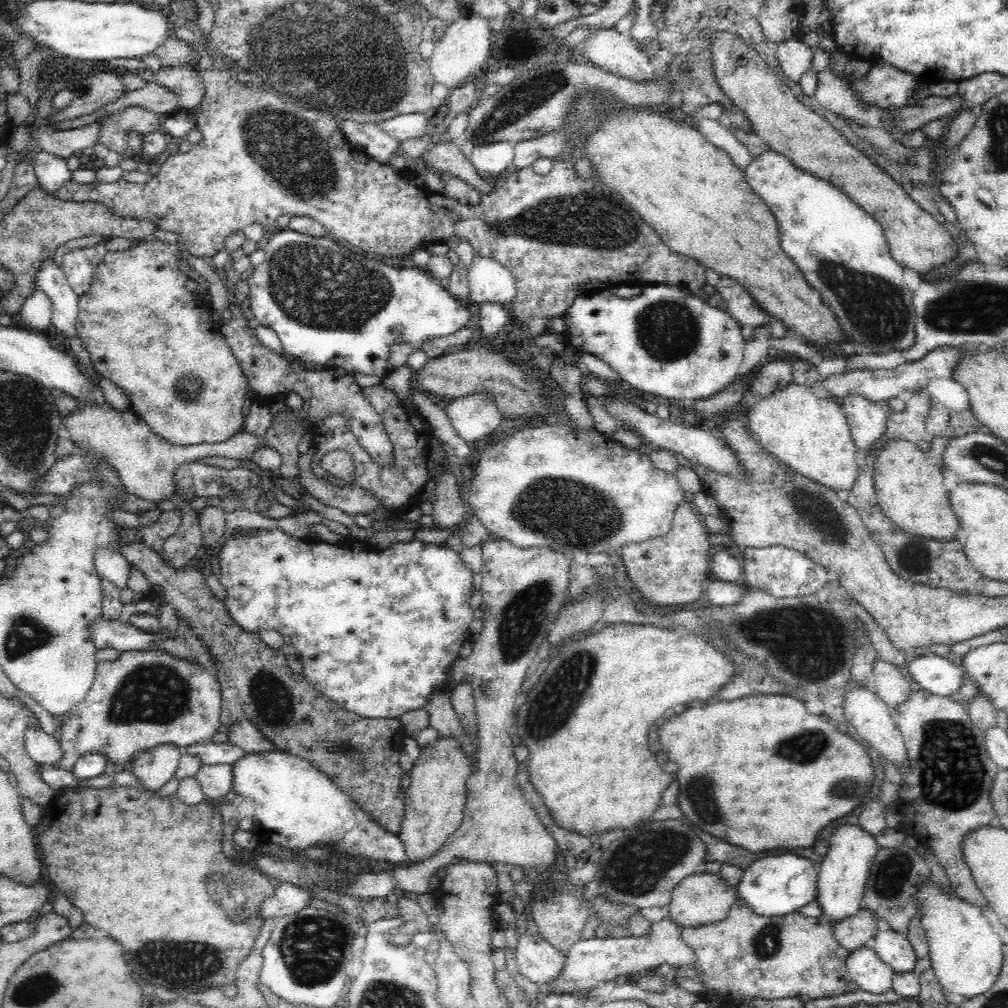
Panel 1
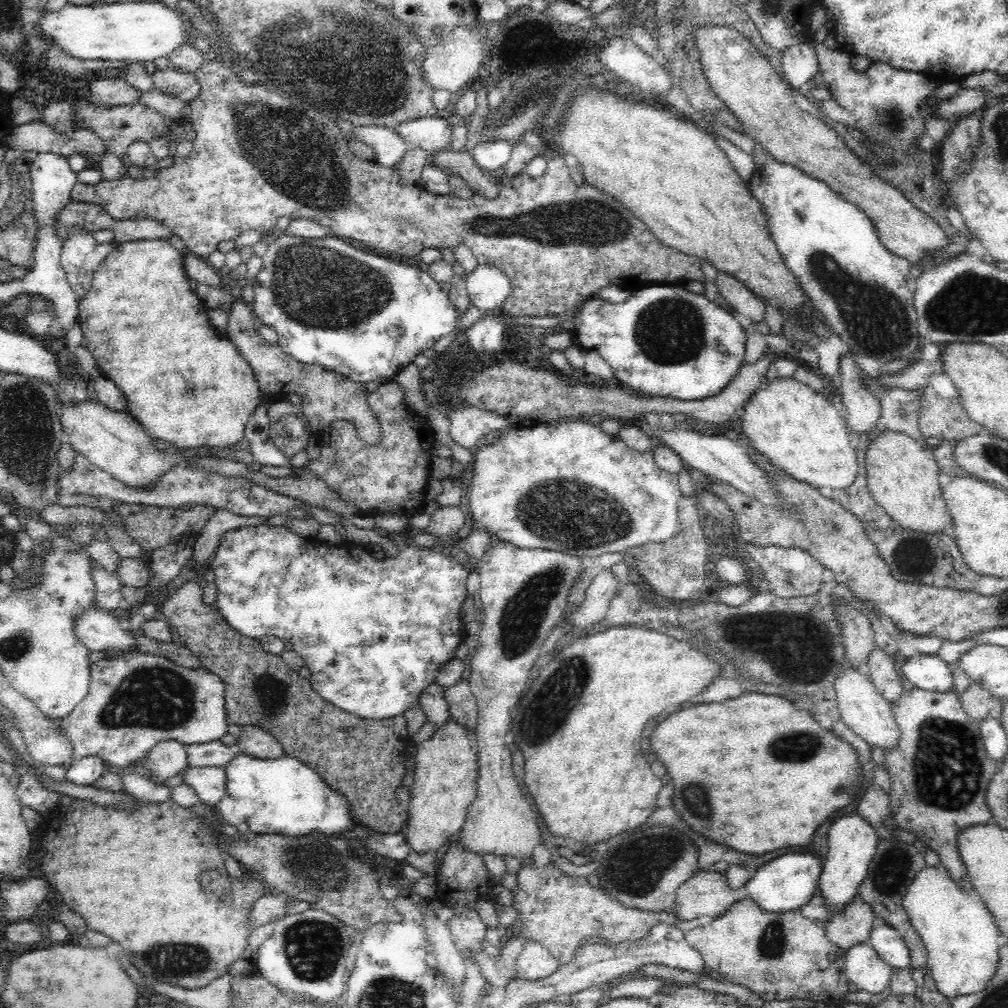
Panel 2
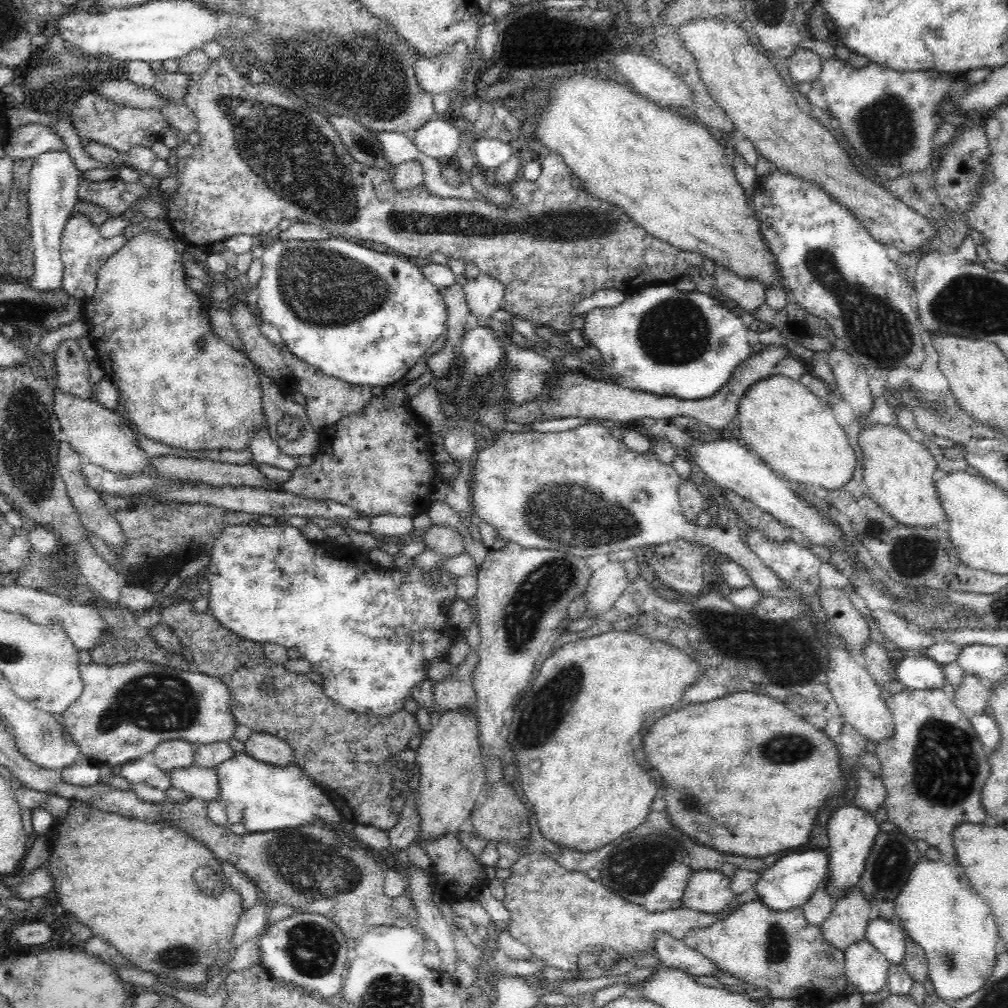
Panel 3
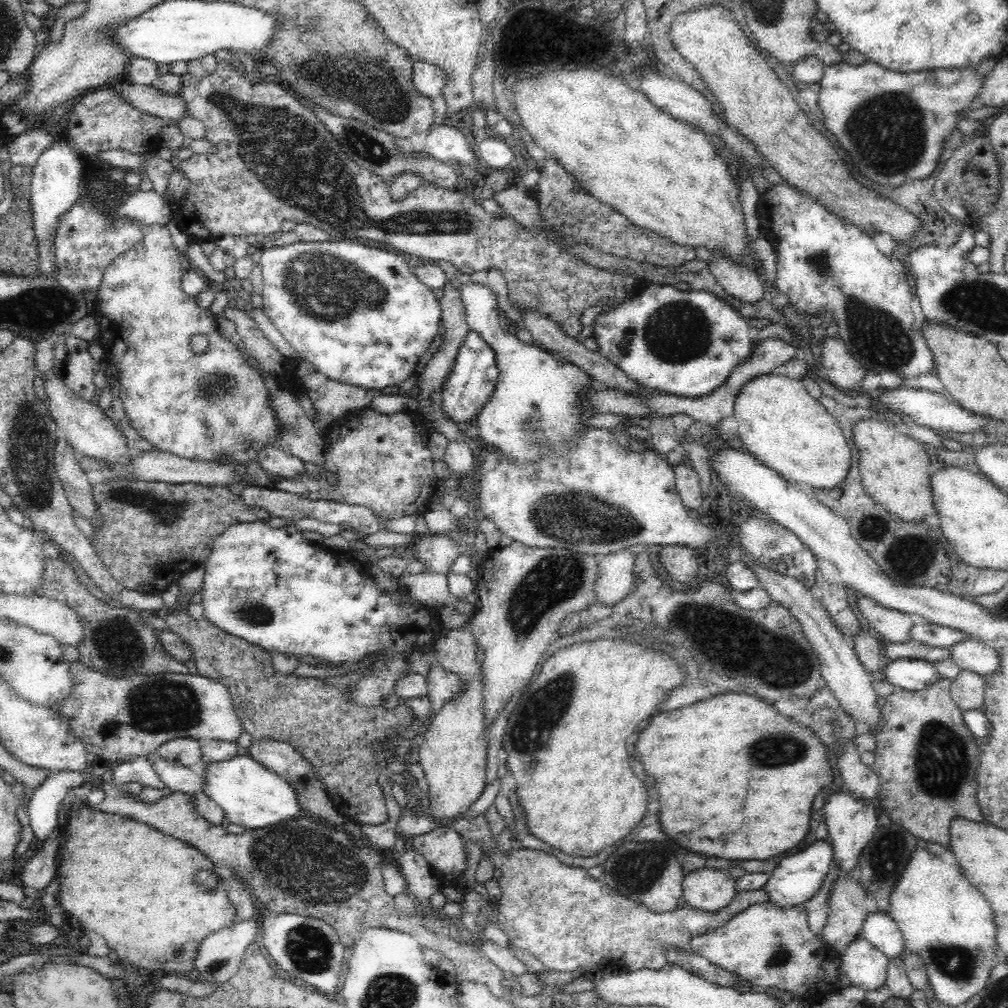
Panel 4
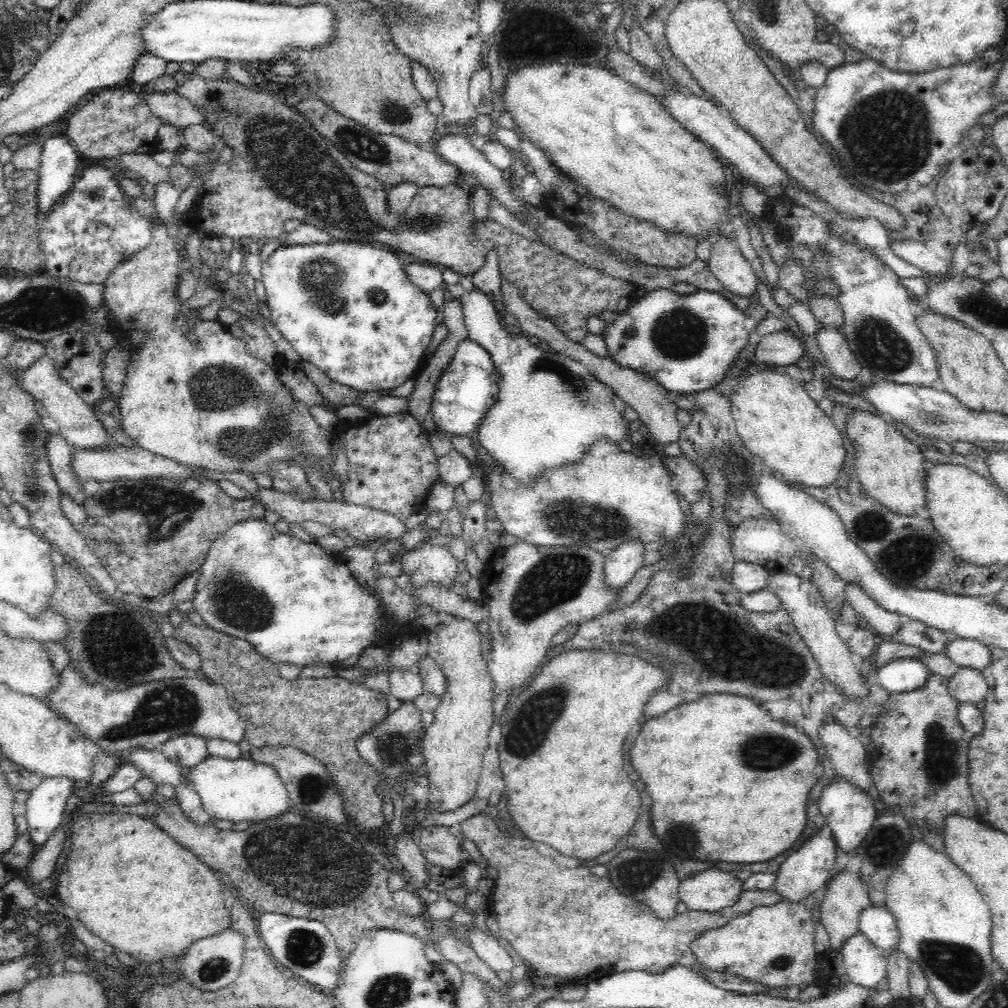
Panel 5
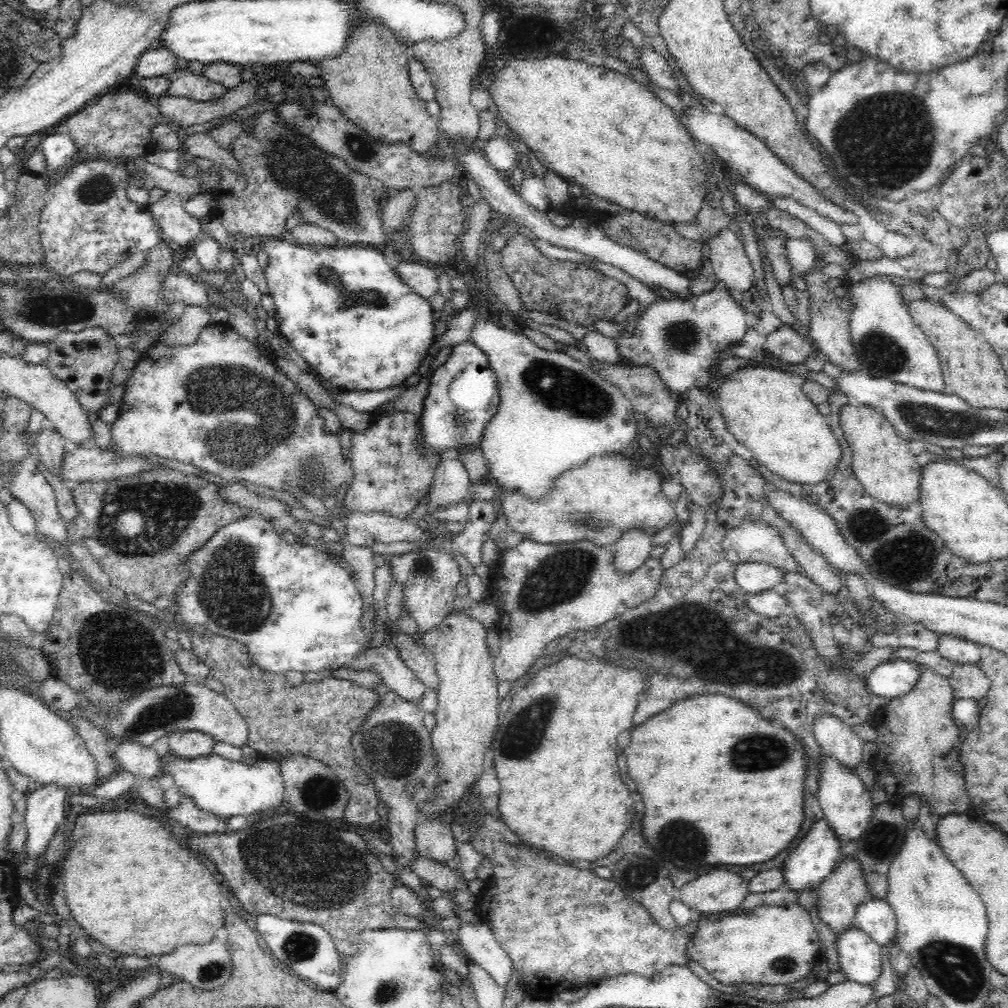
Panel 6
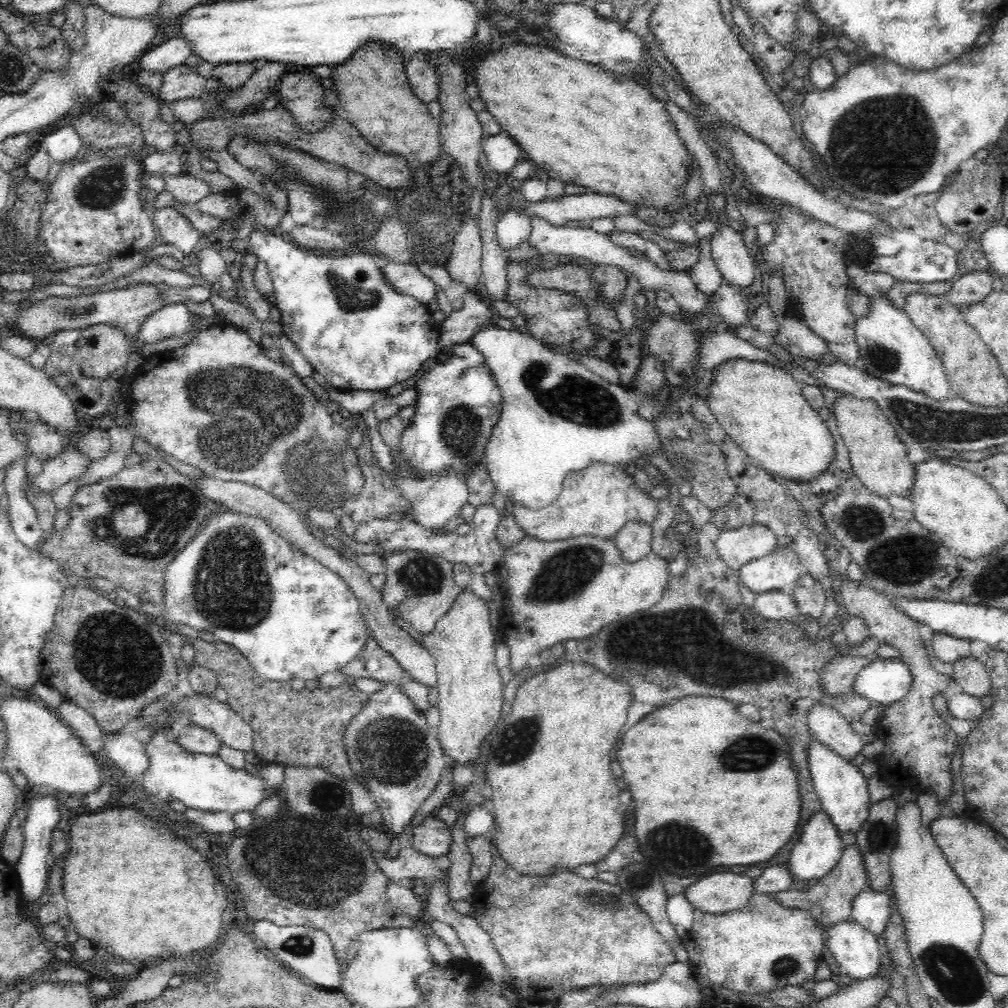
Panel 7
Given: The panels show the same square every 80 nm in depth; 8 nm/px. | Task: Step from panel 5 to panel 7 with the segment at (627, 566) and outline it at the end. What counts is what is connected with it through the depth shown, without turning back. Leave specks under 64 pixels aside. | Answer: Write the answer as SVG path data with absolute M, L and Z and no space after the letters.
M630 521L614 537L626 563L636 563L651 552L651 525L642 521Z

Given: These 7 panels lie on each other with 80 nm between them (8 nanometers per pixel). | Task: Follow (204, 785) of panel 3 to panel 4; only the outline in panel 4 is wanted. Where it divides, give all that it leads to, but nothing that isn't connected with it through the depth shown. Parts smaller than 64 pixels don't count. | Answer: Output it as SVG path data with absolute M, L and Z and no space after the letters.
M157 754L155 756L146 755L146 757L148 757L152 771L158 775L160 782L173 792L189 794L202 791L202 775L195 774L190 767L166 760Z

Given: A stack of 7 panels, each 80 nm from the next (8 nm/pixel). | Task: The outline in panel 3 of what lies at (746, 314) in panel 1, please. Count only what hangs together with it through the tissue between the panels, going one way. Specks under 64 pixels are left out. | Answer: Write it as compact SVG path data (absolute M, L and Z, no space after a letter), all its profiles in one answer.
M714 264L713 277L717 287L744 310L756 311L765 302L766 287L752 278L741 278L730 268Z

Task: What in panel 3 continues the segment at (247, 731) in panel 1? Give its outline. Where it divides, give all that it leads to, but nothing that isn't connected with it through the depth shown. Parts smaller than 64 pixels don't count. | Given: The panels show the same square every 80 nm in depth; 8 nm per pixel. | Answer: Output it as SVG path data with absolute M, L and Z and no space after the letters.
M256 733L245 742L245 751L252 758L274 765L274 767L288 767L297 764L293 750L288 743L268 733Z

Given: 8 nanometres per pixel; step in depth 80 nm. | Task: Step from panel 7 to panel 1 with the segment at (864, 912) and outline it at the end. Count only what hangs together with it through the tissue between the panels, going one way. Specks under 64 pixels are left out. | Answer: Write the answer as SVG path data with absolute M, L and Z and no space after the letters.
M891 928L877 931L871 945L876 954L892 967L895 972L911 972L914 968L916 953L904 933Z

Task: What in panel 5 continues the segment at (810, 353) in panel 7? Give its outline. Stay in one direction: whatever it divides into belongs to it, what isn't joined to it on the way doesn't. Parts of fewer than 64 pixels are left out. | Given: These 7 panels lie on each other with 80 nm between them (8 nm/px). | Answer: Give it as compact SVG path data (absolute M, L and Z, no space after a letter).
M786 328L763 336L756 350L756 364L795 365L805 354L804 341Z

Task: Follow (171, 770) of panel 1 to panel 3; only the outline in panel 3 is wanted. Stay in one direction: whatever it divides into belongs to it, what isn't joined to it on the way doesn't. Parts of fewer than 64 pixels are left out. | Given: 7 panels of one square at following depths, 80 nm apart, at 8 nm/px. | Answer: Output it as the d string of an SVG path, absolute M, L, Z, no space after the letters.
M180 739L161 742L152 752L156 766L165 773L172 768L192 766L195 762L193 745L193 743Z

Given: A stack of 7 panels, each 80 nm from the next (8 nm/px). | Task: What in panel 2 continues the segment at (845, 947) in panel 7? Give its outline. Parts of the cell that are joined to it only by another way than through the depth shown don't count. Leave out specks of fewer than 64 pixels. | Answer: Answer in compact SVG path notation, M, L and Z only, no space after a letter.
M865 941L847 949L845 975L850 983L869 994L879 994L889 986L892 967Z

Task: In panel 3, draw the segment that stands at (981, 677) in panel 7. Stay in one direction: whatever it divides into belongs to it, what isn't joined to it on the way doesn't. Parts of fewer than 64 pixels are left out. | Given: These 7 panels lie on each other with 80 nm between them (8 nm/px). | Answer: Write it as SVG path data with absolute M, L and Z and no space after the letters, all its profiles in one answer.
M962 674L962 682L954 687L954 704L970 718L988 706L988 686L977 676Z

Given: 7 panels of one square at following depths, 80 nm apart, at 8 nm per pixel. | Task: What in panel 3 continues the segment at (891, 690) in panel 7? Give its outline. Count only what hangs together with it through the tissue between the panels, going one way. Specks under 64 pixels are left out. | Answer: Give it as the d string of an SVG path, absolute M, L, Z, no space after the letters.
M918 654L904 657L892 670L896 674L896 681L912 690L942 688L946 681L944 671L936 661Z

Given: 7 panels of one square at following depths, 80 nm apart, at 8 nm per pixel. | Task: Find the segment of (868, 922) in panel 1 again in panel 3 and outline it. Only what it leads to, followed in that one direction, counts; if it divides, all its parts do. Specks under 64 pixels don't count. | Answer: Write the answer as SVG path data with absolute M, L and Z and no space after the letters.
M854 884L846 894L837 897L830 916L820 927L825 940L844 951L851 944L864 939L870 920L870 902Z

